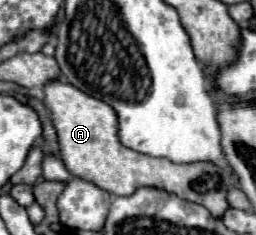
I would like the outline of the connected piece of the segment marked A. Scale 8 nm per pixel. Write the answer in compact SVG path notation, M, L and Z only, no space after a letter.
M58 80L50 82L46 84L44 94L44 104L52 112L54 128L58 134L60 158L72 172L72 176L94 182L114 196L130 196L138 186L166 190L170 194L186 198L188 202L206 206L206 210L210 210L214 218L224 218L226 210L230 208L226 194L234 188L230 172L214 166L214 162L176 164L166 158L146 156L122 146L118 138L118 114L114 112L114 108L70 84Z

